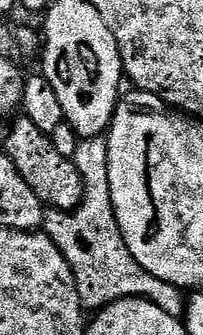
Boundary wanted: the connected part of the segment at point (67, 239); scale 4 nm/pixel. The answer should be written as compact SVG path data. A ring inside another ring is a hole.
M104 136L80 140L72 157L83 183L82 203L76 209L46 208L43 214L44 232L51 237L74 271L75 286L84 310L108 308L123 298L143 297L161 307L167 315L182 318L186 312L184 290L149 275L125 247L120 225L113 211L109 192L108 143Z

